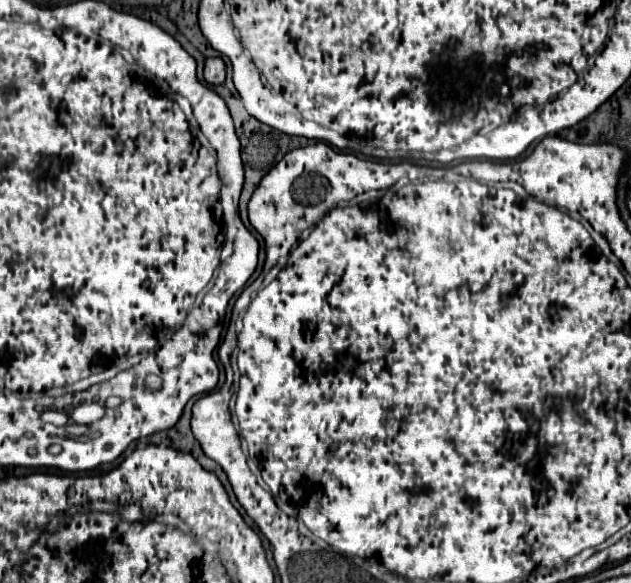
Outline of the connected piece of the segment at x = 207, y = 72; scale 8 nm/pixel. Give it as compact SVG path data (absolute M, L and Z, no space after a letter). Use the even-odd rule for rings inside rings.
M210 57L206 59L206 67L204 67L204 79L210 85L222 85L226 77L226 65L220 57Z

